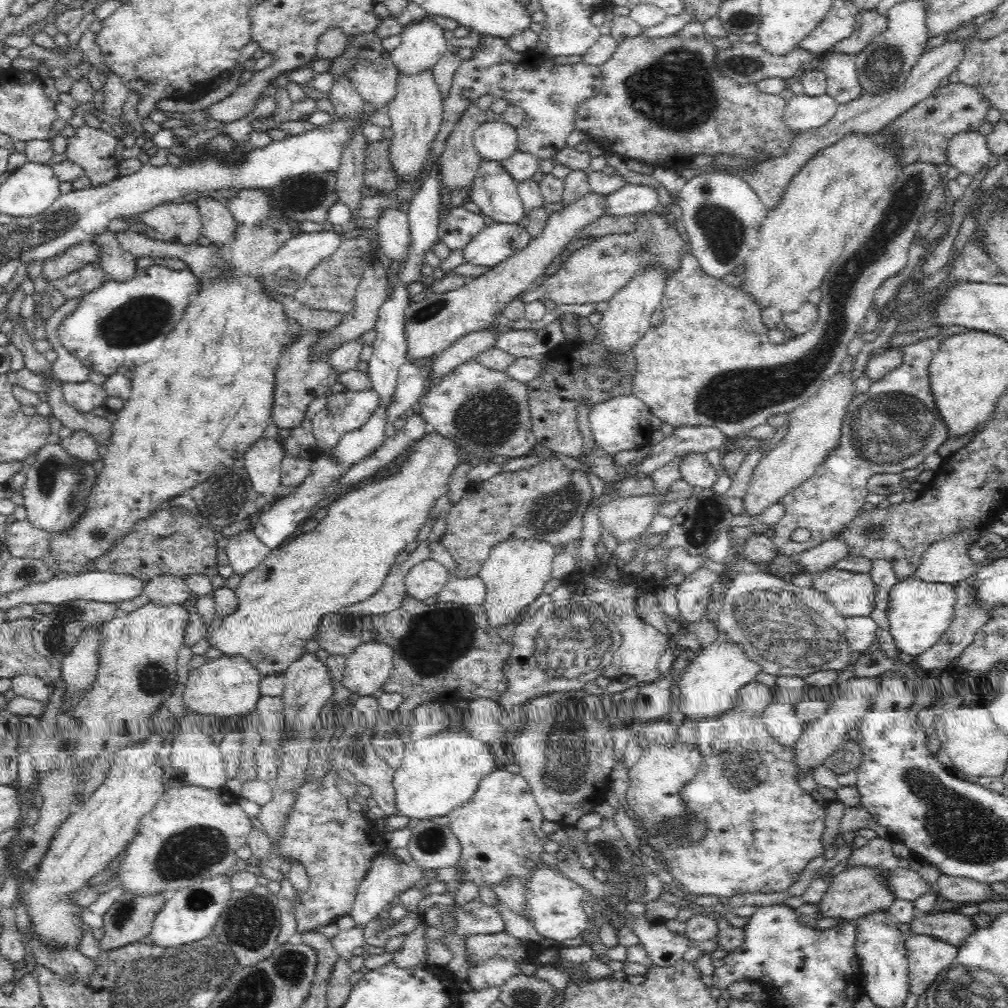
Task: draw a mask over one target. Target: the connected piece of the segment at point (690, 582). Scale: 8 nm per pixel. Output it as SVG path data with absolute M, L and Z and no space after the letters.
M702 567L686 575L685 579L676 585L678 609L686 623L700 623L703 620L708 593L716 577L716 573Z

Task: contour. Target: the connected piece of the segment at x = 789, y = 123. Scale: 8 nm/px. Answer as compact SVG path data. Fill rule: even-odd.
M804 93L787 100L782 109L784 125L797 134L822 129L834 118L839 104L828 94L808 96Z

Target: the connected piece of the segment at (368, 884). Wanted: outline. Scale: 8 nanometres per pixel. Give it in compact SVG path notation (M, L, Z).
M387 847L381 849L379 855L374 858L372 868L368 876L360 883L358 893L349 915L352 917L355 926L368 926L370 922L377 923L377 920L386 915L394 899L399 898L414 886L418 886L424 878L424 871L415 862L398 861L392 853L387 853Z

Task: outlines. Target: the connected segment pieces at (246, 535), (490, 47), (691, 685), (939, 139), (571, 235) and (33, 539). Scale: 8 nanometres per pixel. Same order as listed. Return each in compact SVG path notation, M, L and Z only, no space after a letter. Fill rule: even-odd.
M246 530L231 536L226 545L226 552L234 572L240 577L256 568L271 552L252 531Z
M478 35L477 46L471 48L472 56L468 59L462 60L458 70L454 74L452 80L452 88L450 88L450 94L443 98L443 116L438 134L436 138L432 140L432 146L426 154L426 164L422 166L422 172L420 172L420 178L412 180L412 182L399 182L395 190L389 194L375 195L372 197L365 197L363 199L361 208L352 213L351 225L356 223L356 226L364 226L364 228L375 229L380 218L387 211L401 211L404 204L410 205L412 200L420 193L423 181L437 168L440 160L445 152L447 139L450 137L451 132L458 124L462 114L472 106L476 104L476 100L480 96L490 96L496 99L502 98L506 100L508 104L519 106L524 109L525 119L521 127L517 128L517 134L519 137L518 148L519 152L530 154L538 161L553 160L559 153L565 150L566 140L576 130L576 108L580 106L580 102L584 100L590 100L594 98L601 91L603 81L601 78L601 68L599 66L588 66L583 62L571 65L558 65L553 66L551 61L553 56L545 57L542 52L538 52L538 48L530 48L523 52L516 52L508 45L508 38L493 37L490 35Z
M714 642L693 656L686 666L678 686L675 687L679 699L678 709L684 714L690 714L697 722L716 717L736 706L739 691L762 672L761 665L753 662L740 644Z
M960 81L948 83L943 87L936 87L930 96L900 114L882 131L890 131L893 136L897 136L897 149L899 156L903 158L903 167L913 163L938 166L947 163L951 138L961 132L979 132L992 107L992 101L982 96L973 86Z
M588 192L577 202L564 207L561 212L556 212L548 217L547 223L542 232L534 237L522 250L515 252L512 256L502 260L497 266L492 267L490 272L476 279L470 279L464 286L450 290L444 294L428 294L420 301L410 302L405 310L405 333L407 344L407 357L411 358L432 358L437 357L444 349L454 344L459 338L471 332L483 330L485 326L494 322L494 316L501 312L501 308L510 303L516 296L529 289L535 284L536 279L541 276L550 264L568 248L576 243L580 232L587 226L598 222L602 218L609 216L607 210L607 198L594 192Z
M27 519L16 520L7 527L5 544L12 557L42 559L50 552L50 538L51 534L34 528Z

